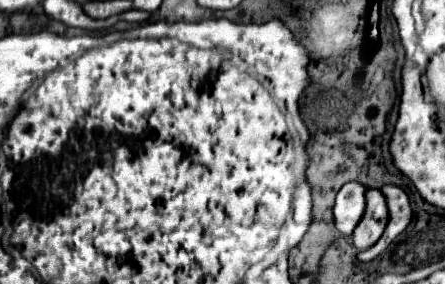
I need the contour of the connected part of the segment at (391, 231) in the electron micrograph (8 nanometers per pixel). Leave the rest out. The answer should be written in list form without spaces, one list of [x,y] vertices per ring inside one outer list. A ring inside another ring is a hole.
[[[383,185],[381,193],[385,195],[385,201],[387,201],[389,221],[387,221],[385,233],[381,235],[381,239],[373,247],[357,253],[359,261],[371,261],[371,259],[375,259],[411,221],[409,197],[407,197],[407,193],[401,187],[397,187],[397,185]]]

